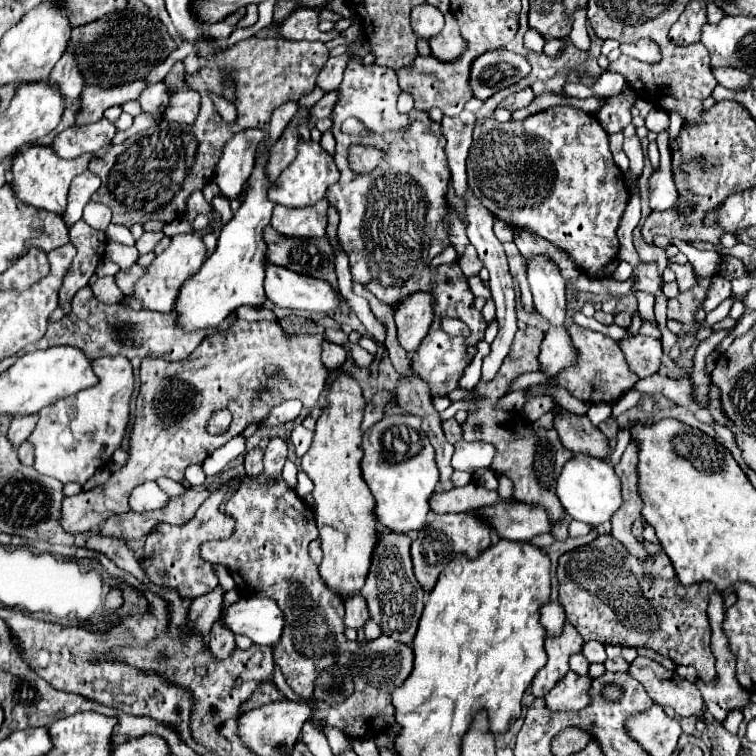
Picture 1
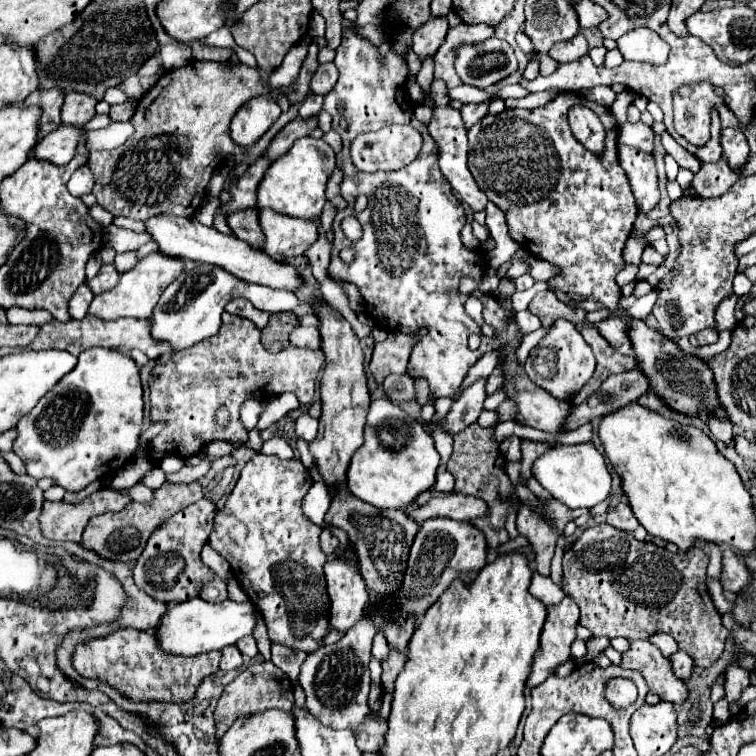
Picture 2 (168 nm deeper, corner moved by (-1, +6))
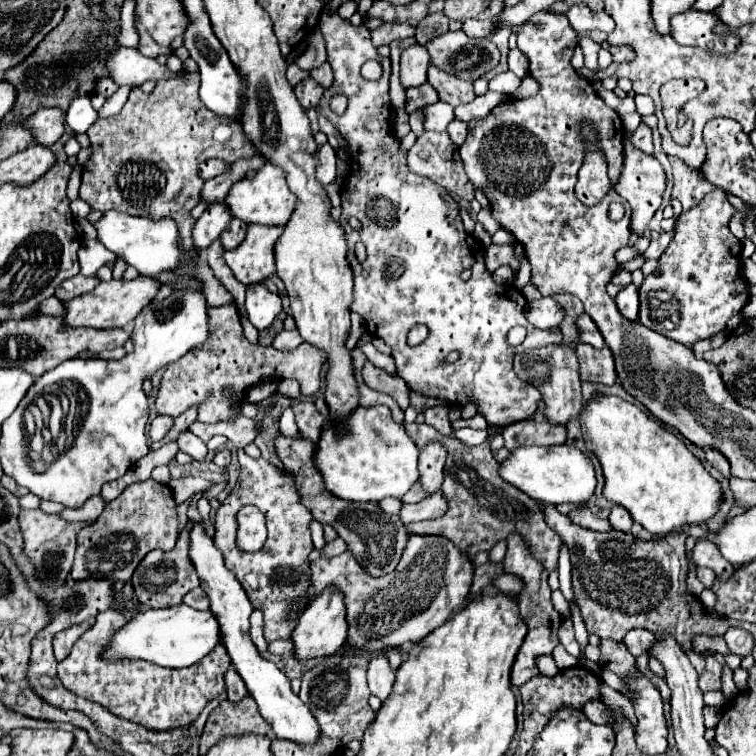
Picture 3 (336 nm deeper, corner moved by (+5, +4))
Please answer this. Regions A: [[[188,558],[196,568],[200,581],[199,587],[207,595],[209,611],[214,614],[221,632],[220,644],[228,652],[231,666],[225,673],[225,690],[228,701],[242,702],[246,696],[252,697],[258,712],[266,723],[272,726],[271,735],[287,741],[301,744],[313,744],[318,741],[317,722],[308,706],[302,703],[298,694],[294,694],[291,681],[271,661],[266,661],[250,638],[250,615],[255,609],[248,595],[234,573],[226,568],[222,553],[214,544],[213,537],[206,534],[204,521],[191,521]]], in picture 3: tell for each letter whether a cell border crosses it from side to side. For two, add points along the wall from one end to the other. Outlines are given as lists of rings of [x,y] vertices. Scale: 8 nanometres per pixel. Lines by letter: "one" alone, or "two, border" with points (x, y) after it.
A: two, border (231, 666), (241, 678), (248, 695)

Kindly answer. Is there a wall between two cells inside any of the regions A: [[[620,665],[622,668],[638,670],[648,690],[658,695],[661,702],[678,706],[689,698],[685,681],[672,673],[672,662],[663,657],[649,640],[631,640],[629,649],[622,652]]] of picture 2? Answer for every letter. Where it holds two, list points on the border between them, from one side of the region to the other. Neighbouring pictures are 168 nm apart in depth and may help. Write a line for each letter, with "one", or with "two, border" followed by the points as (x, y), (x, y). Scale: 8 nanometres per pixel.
A: one

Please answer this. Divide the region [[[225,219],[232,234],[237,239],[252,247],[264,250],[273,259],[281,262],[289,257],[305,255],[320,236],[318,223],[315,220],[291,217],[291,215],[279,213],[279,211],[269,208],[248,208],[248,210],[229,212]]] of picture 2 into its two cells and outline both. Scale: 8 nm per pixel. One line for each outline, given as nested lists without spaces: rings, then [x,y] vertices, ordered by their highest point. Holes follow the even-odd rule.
[[[248,208],[248,210],[229,212],[225,219],[237,239],[252,247],[264,249],[265,235],[259,223],[258,209]]]
[[[258,209],[259,223],[265,235],[264,251],[281,262],[289,257],[305,255],[319,239],[315,220],[291,217],[274,209]]]

